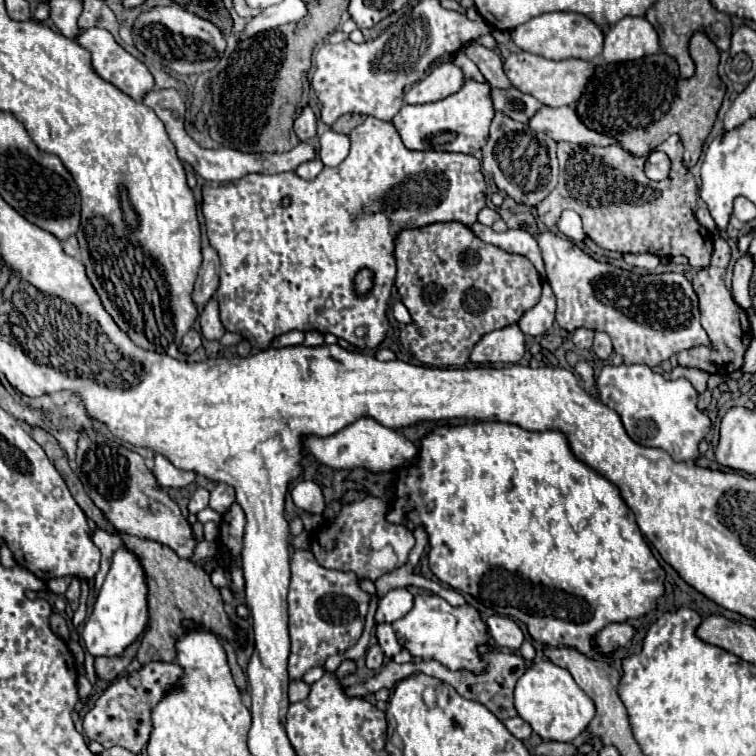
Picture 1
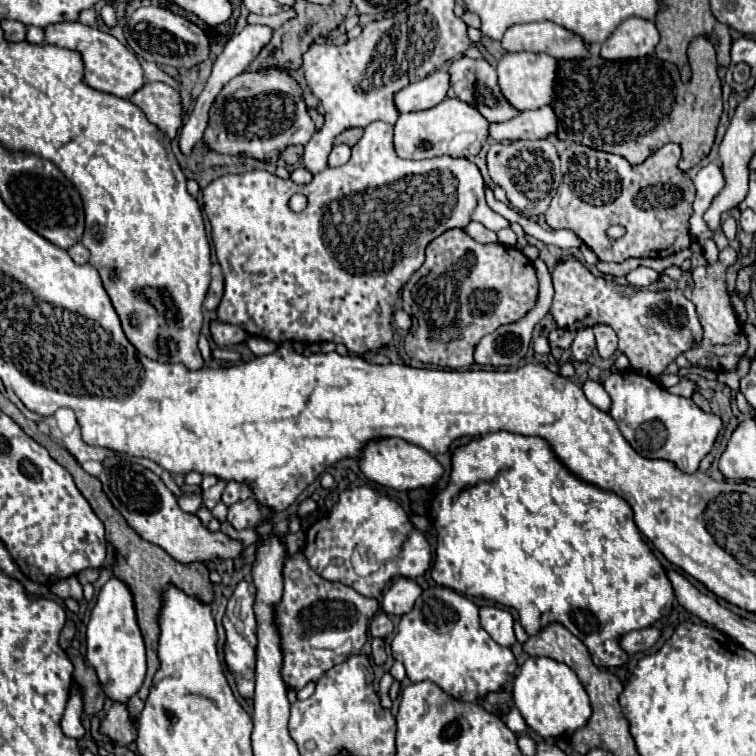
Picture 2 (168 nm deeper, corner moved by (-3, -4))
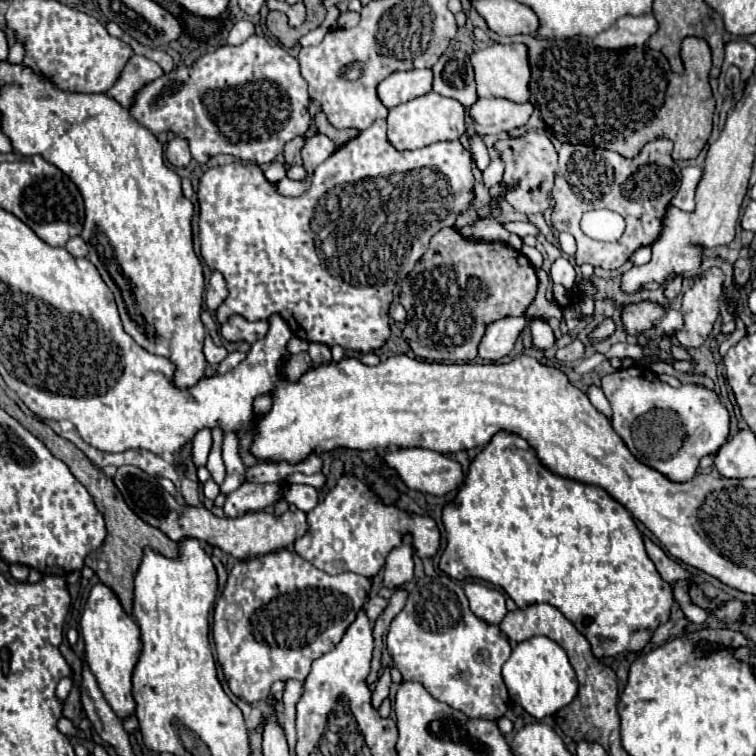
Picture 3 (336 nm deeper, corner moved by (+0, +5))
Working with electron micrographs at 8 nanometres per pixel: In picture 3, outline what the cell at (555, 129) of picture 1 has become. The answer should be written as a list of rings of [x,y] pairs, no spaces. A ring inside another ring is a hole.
[[[505,98],[477,100],[467,110],[467,114],[473,120],[475,132],[481,136],[521,128],[527,124],[531,112],[533,112],[533,106],[529,102],[527,104],[515,104],[515,102],[509,102]]]

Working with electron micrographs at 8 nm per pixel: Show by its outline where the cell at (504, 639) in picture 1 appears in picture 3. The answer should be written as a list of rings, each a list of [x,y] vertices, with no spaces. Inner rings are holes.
[[[465,582],[463,590],[469,598],[469,604],[471,604],[471,610],[475,616],[479,616],[491,624],[499,624],[503,620],[503,616],[507,614],[505,596],[499,590],[483,586],[479,582]]]

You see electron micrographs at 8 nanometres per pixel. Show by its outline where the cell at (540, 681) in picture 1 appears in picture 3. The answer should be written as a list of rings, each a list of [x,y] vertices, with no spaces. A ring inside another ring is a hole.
[[[533,636],[519,642],[513,648],[509,660],[503,664],[503,680],[509,690],[511,702],[523,706],[523,710],[537,720],[555,714],[577,694],[575,670],[569,664],[565,650],[547,636]]]

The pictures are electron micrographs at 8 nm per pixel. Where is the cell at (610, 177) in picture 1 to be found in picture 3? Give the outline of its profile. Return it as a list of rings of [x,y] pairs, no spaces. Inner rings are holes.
[[[653,140],[645,144],[641,154],[637,154],[633,160],[623,158],[617,152],[601,150],[585,144],[563,144],[559,150],[559,170],[555,176],[555,208],[551,216],[551,224],[555,230],[571,232],[577,240],[577,252],[575,252],[575,266],[591,264],[599,266],[603,270],[617,270],[621,268],[627,258],[641,246],[649,246],[657,240],[661,232],[661,220],[665,214],[665,208],[669,200],[675,194],[675,186],[679,178],[679,166],[671,158],[673,142],[671,140]],[[639,172],[641,174],[635,174]],[[659,178],[661,178],[661,192],[659,192]],[[595,208],[607,208],[615,210],[625,218],[625,232],[619,238],[619,242],[597,242],[587,238],[581,228],[579,220],[583,212],[595,210]]]

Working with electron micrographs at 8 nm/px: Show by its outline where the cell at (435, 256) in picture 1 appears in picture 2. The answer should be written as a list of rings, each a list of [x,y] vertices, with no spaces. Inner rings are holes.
[[[448,229],[426,247],[426,261],[404,285],[404,311],[412,317],[406,353],[426,365],[464,371],[472,367],[476,343],[500,325],[522,319],[538,299],[538,279],[532,261],[516,247],[482,245],[464,233]]]

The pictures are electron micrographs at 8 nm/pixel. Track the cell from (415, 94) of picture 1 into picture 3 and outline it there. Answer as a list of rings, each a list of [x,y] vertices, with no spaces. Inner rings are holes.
[[[409,70],[393,72],[377,86],[377,96],[385,108],[395,108],[407,100],[431,92],[433,72],[431,70]]]

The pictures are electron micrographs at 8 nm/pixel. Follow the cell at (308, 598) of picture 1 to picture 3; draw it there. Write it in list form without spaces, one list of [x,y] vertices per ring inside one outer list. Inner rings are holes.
[[[279,550],[265,554],[263,558],[255,556],[237,562],[229,572],[229,580],[221,598],[215,604],[213,616],[217,660],[223,668],[229,690],[251,704],[257,700],[267,700],[269,688],[275,680],[305,680],[311,670],[311,662],[321,654],[329,652],[341,640],[347,626],[355,620],[357,612],[367,602],[369,590],[369,578],[355,572],[329,576],[327,572],[315,568],[311,562],[289,550]]]

